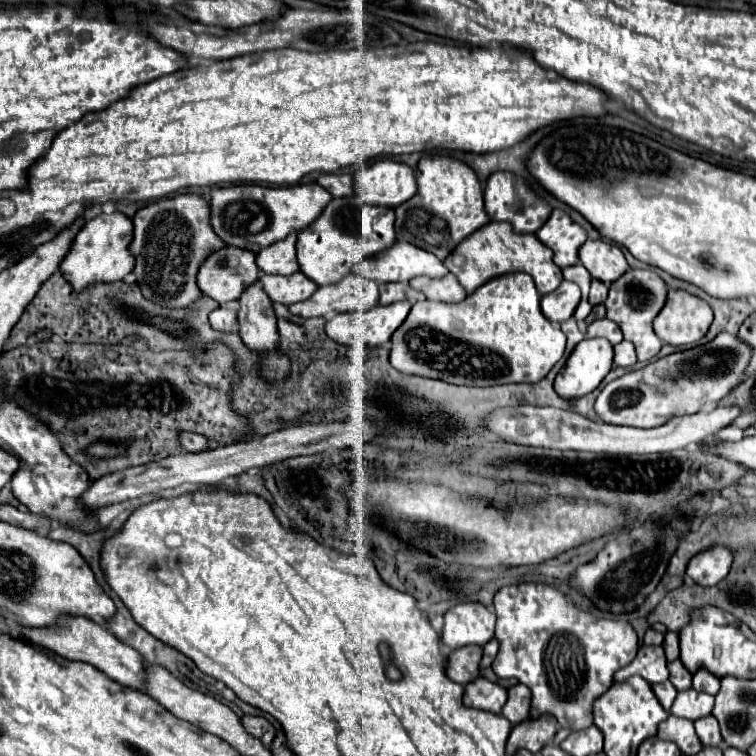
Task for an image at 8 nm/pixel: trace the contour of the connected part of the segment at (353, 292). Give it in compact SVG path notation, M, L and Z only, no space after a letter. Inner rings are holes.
M348 273L342 281L318 287L314 295L302 303L290 305L292 315L330 319L346 311L366 311L378 305L378 283Z

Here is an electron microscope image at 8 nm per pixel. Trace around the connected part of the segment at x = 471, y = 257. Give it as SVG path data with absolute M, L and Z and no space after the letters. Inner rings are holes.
M490 221L488 225L480 227L470 237L466 237L444 259L444 265L452 275L456 275L456 279L466 289L466 293L474 293L486 281L490 281L498 275L504 275L504 273L514 273L514 271L524 271L524 273L532 275L540 295L552 293L562 283L562 271L558 265L554 265L552 251L546 245L542 245L536 235L514 233L512 225L496 223L496 221Z

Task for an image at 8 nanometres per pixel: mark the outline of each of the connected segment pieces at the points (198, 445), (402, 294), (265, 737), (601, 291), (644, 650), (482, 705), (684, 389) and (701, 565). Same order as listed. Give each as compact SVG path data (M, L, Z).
M184 433L180 439L182 439L184 449L190 451L190 453L206 451L206 449L216 449L216 447L218 447L216 441L208 441L206 437L202 437L202 435L194 435L194 433Z
M382 283L380 285L380 305L390 305L396 301L416 303L420 299L424 299L424 295L414 291L408 283Z
M244 715L242 717L242 725L244 729L254 735L256 739L262 739L264 745L272 743L274 737L276 737L276 729L264 719L264 717L252 717L252 715Z
M592 279L592 289L590 289L590 303L600 305L608 297L608 285L604 285L598 279Z
M642 645L638 649L636 659L630 665L618 669L618 673L614 673L614 681L624 681L624 679L628 679L632 675L644 677L650 685L664 683L668 679L664 649L654 647L654 645Z
M476 677L474 681L466 683L462 699L464 699L466 707L490 711L490 713L500 713L502 705L506 703L506 689L488 681L488 679Z
M718 333L710 343L666 355L638 371L630 371L610 381L596 397L596 415L610 425L658 427L672 417L694 415L710 403L722 401L738 383L752 359L752 347L738 335Z
M716 545L692 557L692 561L688 563L686 575L694 579L696 585L712 587L726 577L726 573L730 571L730 565L732 565L730 549Z

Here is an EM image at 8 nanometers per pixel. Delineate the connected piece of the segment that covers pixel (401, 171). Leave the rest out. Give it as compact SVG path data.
M378 159L374 161L370 167L360 169L354 175L354 183L356 189L362 191L360 199L368 205L382 205L382 207L398 207L404 201L408 201L410 197L414 197L416 193L416 179L414 179L414 171L404 165L404 163L396 163L392 159Z

